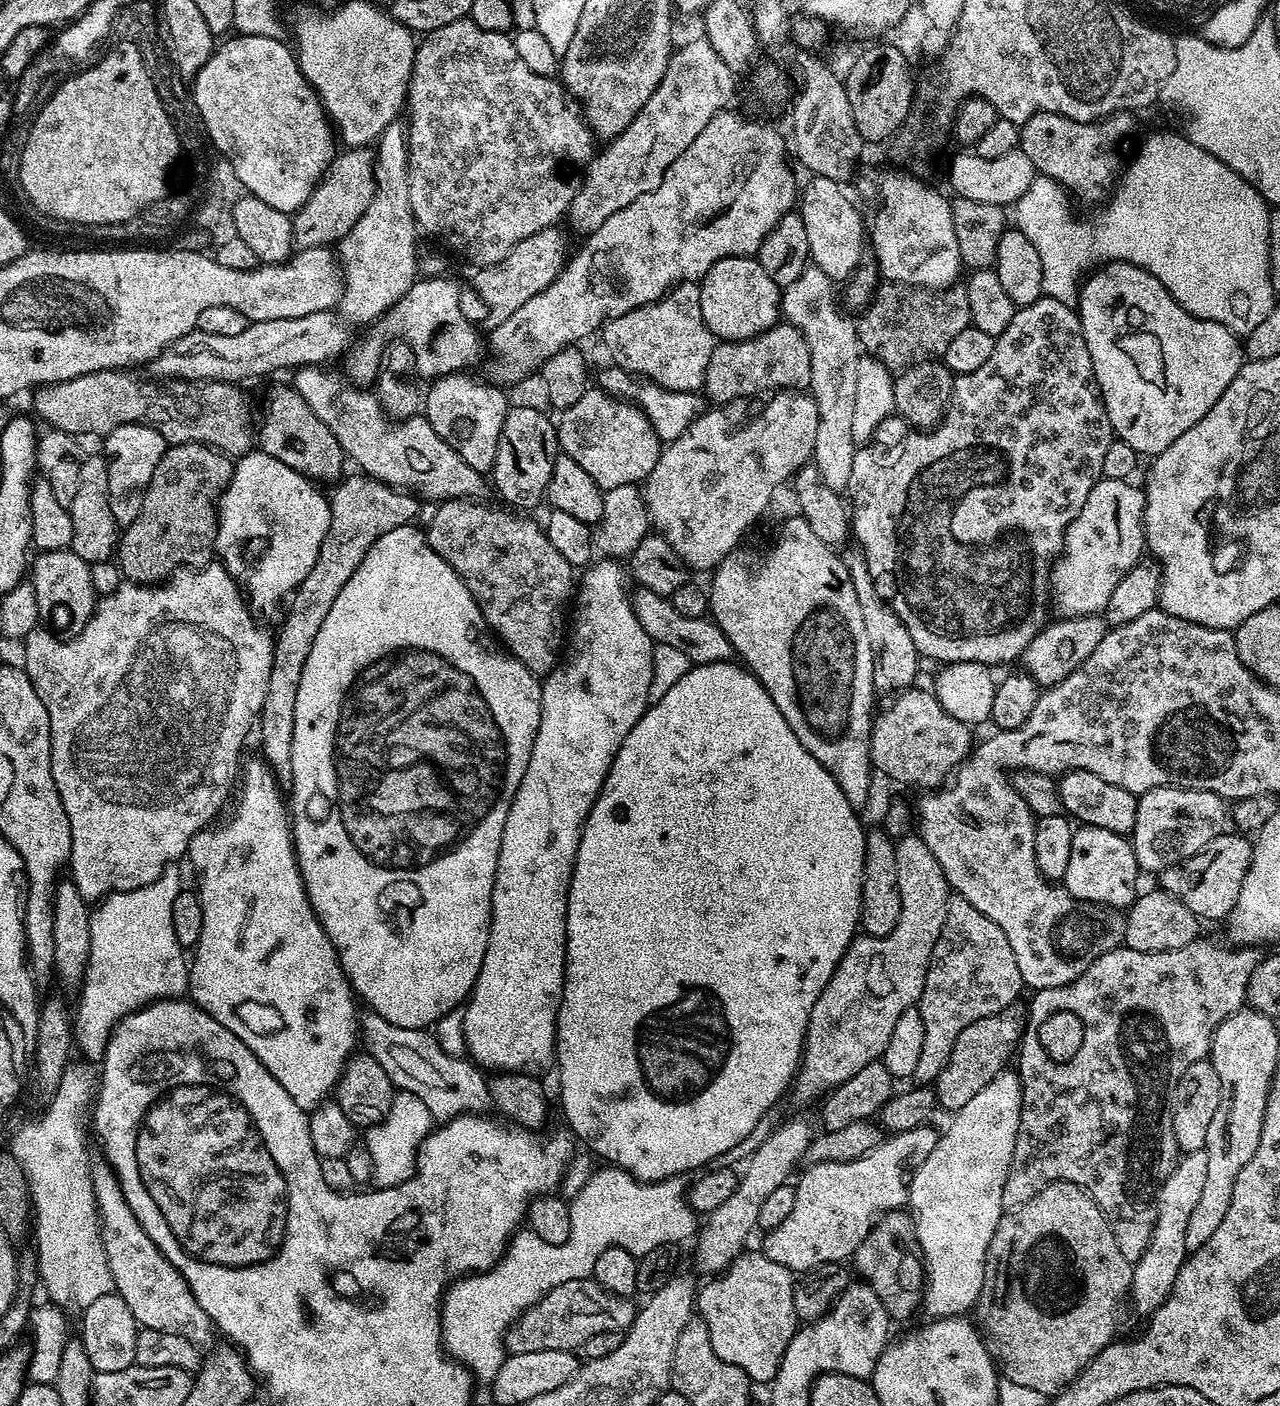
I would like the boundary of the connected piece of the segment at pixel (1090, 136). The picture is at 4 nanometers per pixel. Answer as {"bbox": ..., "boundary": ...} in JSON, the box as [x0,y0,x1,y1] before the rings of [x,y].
{"bbox":[1019,111,1132,201],"boundary":[[[1131,111],[1115,112],[1112,116],[1106,116],[1102,120],[1083,124],[1077,120],[1066,118],[1062,114],[1039,112],[1029,118],[1026,123],[1020,125],[1019,149],[1026,154],[1026,158],[1030,158],[1030,162],[1036,167],[1039,175],[1048,176],[1055,180],[1061,188],[1067,190],[1073,197],[1081,196],[1084,200],[1101,199],[1100,201],[1103,201],[1109,189],[1117,183],[1118,173],[1122,168],[1122,160],[1120,164],[1120,156],[1116,153],[1116,144],[1122,143],[1124,136],[1131,134],[1132,116]]]}

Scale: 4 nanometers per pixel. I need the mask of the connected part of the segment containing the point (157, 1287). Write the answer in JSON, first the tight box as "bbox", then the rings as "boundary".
{"bbox":[92,1162,214,1349],"boundary":[[[107,1162],[99,1163],[92,1164],[92,1189],[96,1199],[96,1213],[100,1215],[100,1237],[108,1255],[112,1283],[119,1299],[129,1308],[140,1328],[166,1330],[168,1334],[182,1334],[182,1338],[194,1342],[197,1348],[207,1349],[213,1343],[213,1341],[211,1342],[212,1336],[214,1337],[212,1320],[206,1314],[206,1310],[202,1310],[202,1306],[198,1306],[198,1298],[194,1298],[190,1286],[184,1281],[179,1270],[164,1257],[162,1250],[150,1238],[150,1234],[146,1234],[146,1230],[142,1230],[138,1218],[134,1216],[134,1210],[130,1210],[130,1206],[122,1194],[118,1178],[112,1171],[112,1165]]]}

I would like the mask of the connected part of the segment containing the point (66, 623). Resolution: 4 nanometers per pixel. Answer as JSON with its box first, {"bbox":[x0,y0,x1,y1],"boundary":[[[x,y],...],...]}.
{"bbox":[30,548,98,637],"boundary":[[[67,548],[40,552],[37,557],[30,564],[30,583],[34,586],[34,594],[38,594],[41,621],[47,622],[51,631],[61,637],[78,636],[92,617],[98,599],[91,581],[91,564]]]}

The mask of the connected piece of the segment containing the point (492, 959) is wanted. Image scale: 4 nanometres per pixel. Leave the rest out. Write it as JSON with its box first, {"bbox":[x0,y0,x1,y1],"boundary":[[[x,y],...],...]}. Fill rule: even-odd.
{"bbox":[463,558,653,1074],"boundary":[[[600,558],[595,561],[579,577],[578,591],[574,596],[574,616],[576,621],[571,621],[570,635],[566,640],[566,655],[562,662],[557,663],[552,673],[543,677],[540,690],[540,701],[542,710],[540,711],[540,725],[534,738],[534,750],[530,750],[530,762],[526,766],[526,774],[522,774],[522,782],[514,794],[514,802],[510,802],[510,814],[506,814],[506,830],[502,830],[502,846],[498,850],[498,866],[494,874],[494,890],[492,891],[492,929],[490,938],[486,946],[486,958],[482,958],[482,970],[472,987],[472,994],[463,1005],[464,1013],[464,1033],[466,1034],[466,1046],[468,1056],[481,1069],[489,1070],[496,1074],[507,1074],[509,1072],[535,1073],[535,1068],[540,1068],[543,1064],[551,1065],[556,1055],[556,1019],[560,1003],[564,997],[564,947],[568,939],[566,938],[566,918],[568,917],[568,891],[572,881],[572,873],[576,871],[576,855],[578,846],[584,835],[584,824],[588,821],[590,810],[606,784],[606,774],[610,770],[612,760],[618,754],[626,734],[634,730],[634,726],[642,718],[642,714],[650,707],[648,695],[650,694],[650,678],[652,677],[652,650],[653,642],[642,630],[642,622],[632,609],[632,602],[629,596],[630,576],[626,571],[625,565],[612,558]]]}

